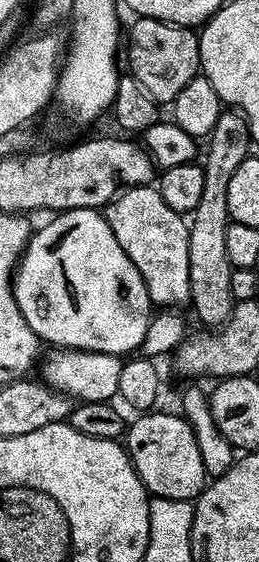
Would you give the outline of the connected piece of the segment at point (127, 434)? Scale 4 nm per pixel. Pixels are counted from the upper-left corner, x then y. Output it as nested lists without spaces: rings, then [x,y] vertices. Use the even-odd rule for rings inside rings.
[[[146,412],[124,430],[124,445],[130,465],[136,468],[147,494],[168,500],[197,499],[208,485],[208,475],[201,460],[193,425],[181,413]]]

